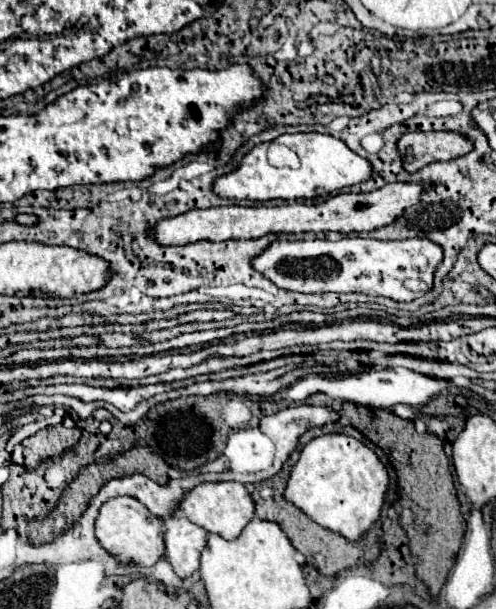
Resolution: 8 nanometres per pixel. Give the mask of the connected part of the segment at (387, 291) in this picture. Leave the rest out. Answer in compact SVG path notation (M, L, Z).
M345 237L341 241L275 241L263 255L253 259L253 267L277 287L299 293L367 293L393 301L413 301L433 287L433 273L443 261L441 245L431 239L375 241Z

